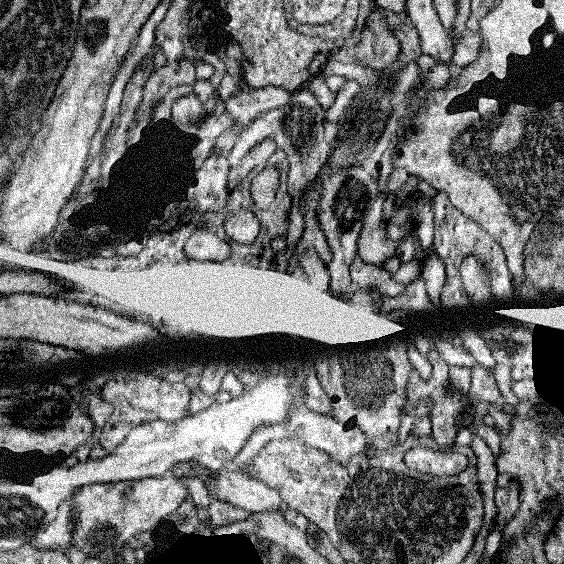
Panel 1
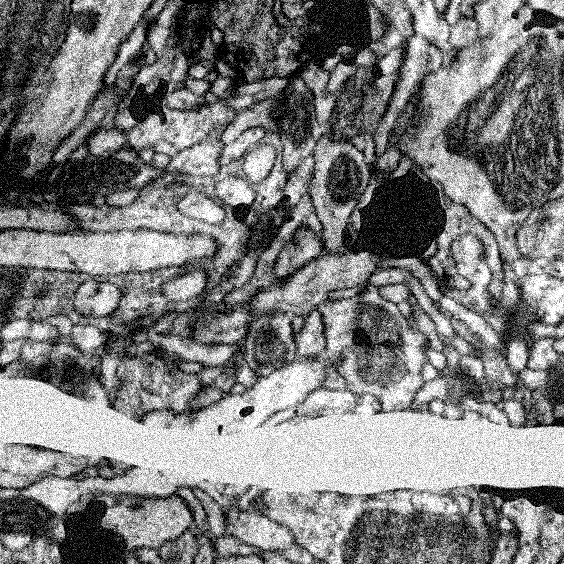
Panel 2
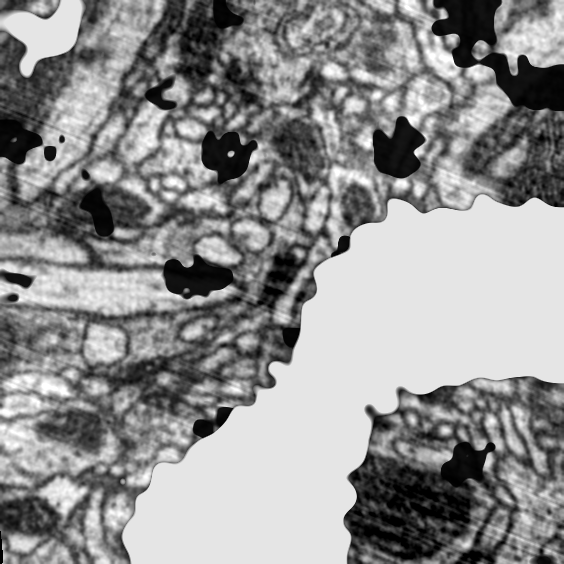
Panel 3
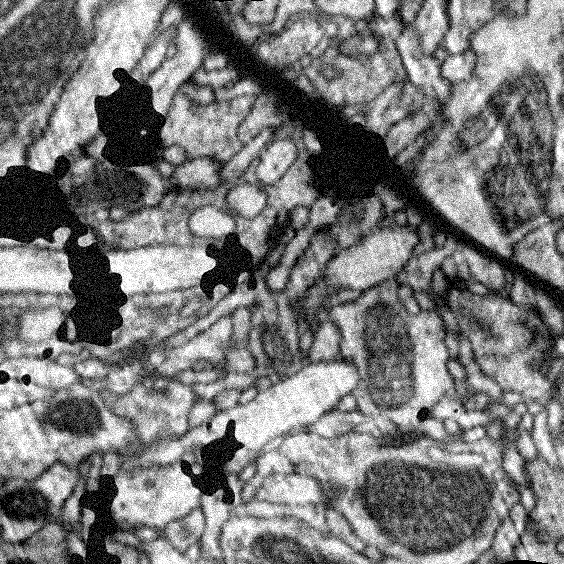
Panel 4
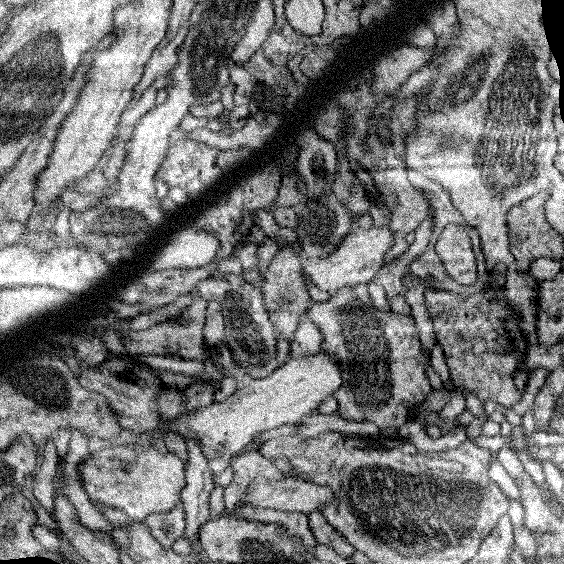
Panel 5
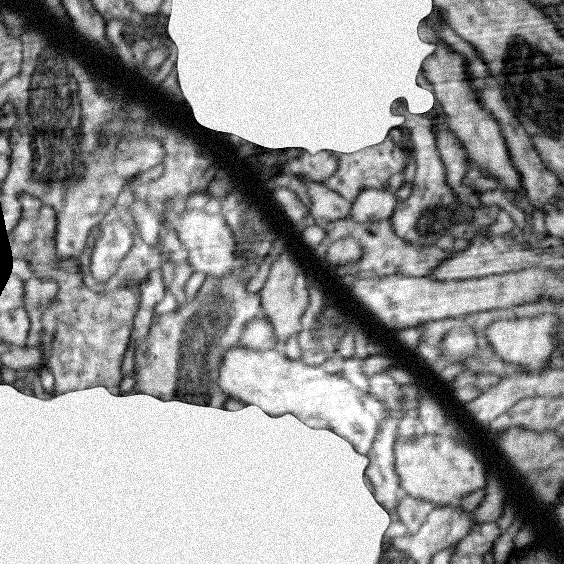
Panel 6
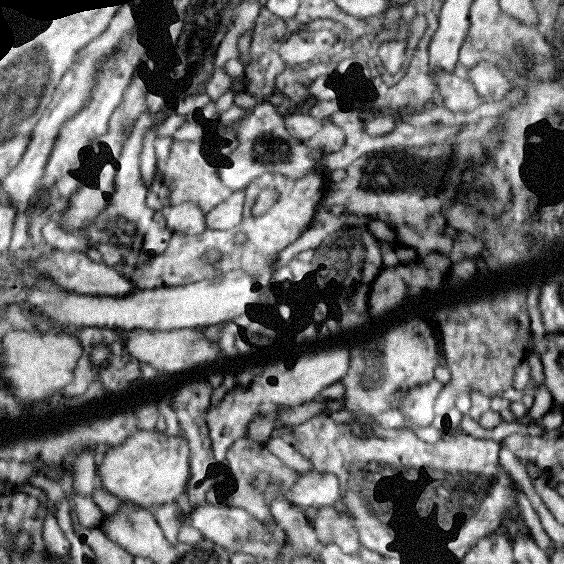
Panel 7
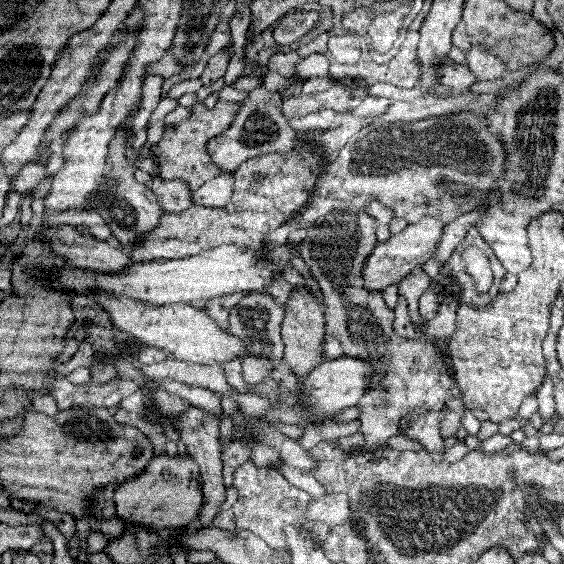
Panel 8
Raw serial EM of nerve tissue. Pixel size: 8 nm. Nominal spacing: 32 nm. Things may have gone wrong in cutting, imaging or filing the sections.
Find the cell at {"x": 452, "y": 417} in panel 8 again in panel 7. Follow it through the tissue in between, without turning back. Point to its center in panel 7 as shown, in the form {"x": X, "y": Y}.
{"x": 484, "y": 318}

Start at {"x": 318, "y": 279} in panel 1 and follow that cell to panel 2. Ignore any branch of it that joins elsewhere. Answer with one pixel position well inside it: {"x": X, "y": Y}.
{"x": 304, "y": 248}

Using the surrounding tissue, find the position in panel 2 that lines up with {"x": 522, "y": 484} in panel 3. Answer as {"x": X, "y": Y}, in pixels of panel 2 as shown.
{"x": 529, "y": 519}

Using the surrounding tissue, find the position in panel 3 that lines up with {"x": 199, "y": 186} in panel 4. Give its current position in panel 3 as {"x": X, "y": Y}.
{"x": 204, "y": 215}

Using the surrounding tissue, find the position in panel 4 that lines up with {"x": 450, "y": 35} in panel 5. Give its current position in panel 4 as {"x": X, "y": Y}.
{"x": 469, "y": 83}

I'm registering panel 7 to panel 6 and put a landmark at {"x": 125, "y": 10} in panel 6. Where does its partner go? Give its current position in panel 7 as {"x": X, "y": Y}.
{"x": 421, "y": 4}

